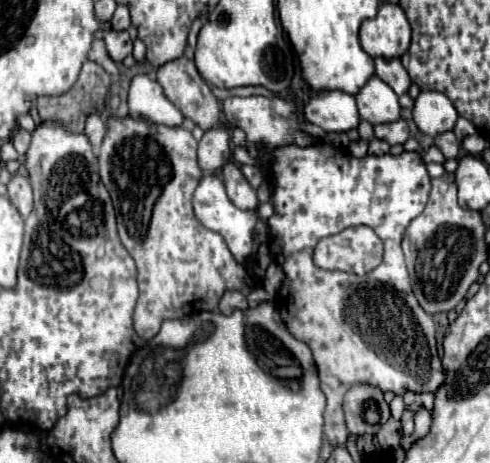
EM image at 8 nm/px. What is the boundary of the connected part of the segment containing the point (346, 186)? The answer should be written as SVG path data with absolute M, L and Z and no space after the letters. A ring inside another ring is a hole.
M289 143L289 145L281 145L281 147L275 147L273 153L271 153L271 173L273 173L273 179L275 179L275 191L273 191L273 209L275 213L269 217L267 225L269 225L269 251L271 251L271 257L273 261L283 269L285 273L285 281L279 289L279 295L277 295L277 309L287 325L287 329L291 331L291 335L295 335L295 339L307 343L313 351L313 357L315 357L315 365L317 365L317 371L319 371L319 381L321 381L321 391L323 395L327 397L327 405L325 405L325 435L329 439L329 443L333 447L337 445L345 445L347 441L347 435L349 431L345 431L345 415L343 415L343 397L345 393L355 387L355 385L373 385L373 387L379 387L381 391L391 391L395 395L405 395L407 391L413 391L413 393L437 393L437 389L445 383L445 369L443 369L443 363L439 359L439 353L437 353L437 343L435 343L435 325L433 325L433 319L431 315L427 315L421 305L417 303L413 291L411 291L411 283L409 283L409 273L407 273L407 267L405 267L405 259L403 259L403 251L401 251L401 237L407 229L407 225L423 213L425 205L427 205L427 195L429 195L429 175L427 175L427 169L425 169L425 163L419 159L419 153L401 153L401 155L391 155L391 153L385 153L385 155L367 155L363 159L357 159L353 155L345 155L341 149L337 149L335 145L331 143L311 143L307 147L301 147L301 145L295 145L295 143ZM353 225L367 225L371 227L381 239L383 239L383 245L385 245L385 255L383 255L383 265L375 267L373 269L373 281L367 281L367 277L357 277L357 275L351 275L351 273L343 273L343 271L325 271L325 269L319 269L315 263L313 263L313 247L317 245L319 239L323 237L329 237L329 235L335 235L335 233L341 233L343 229L347 227L353 227Z

